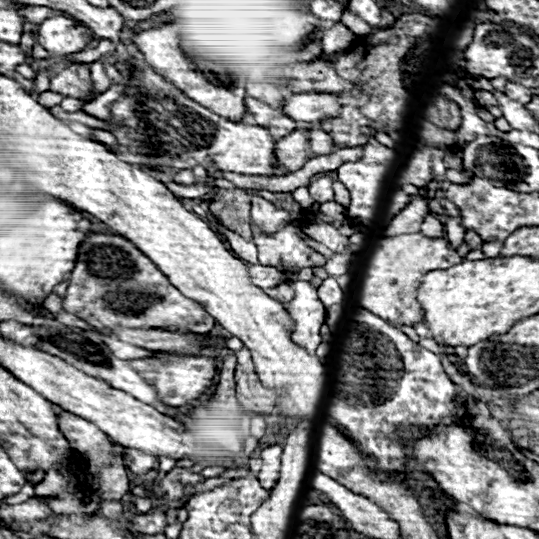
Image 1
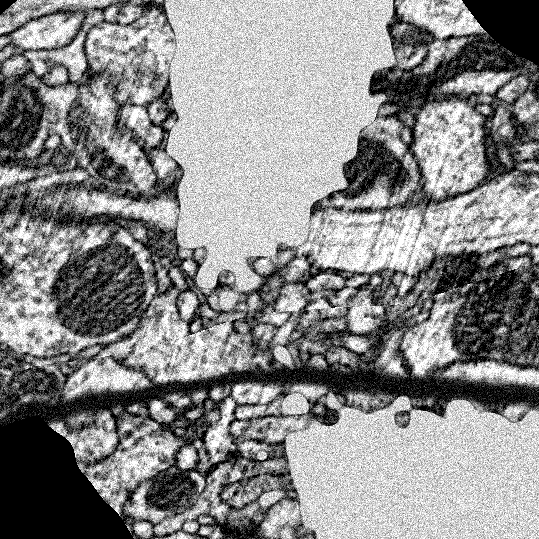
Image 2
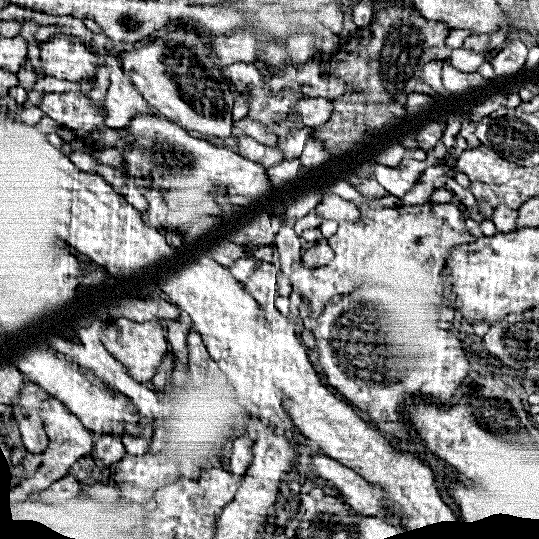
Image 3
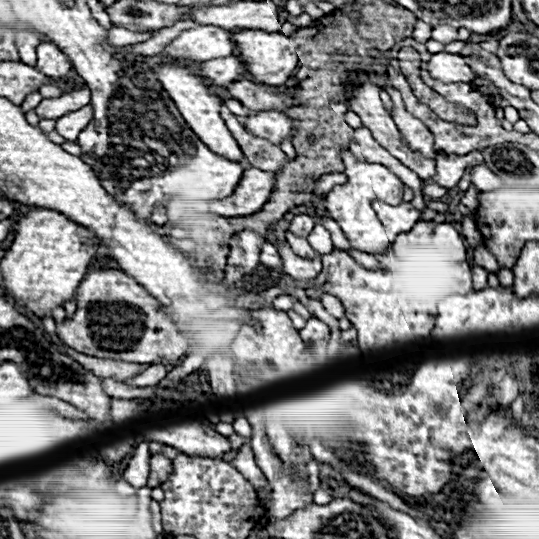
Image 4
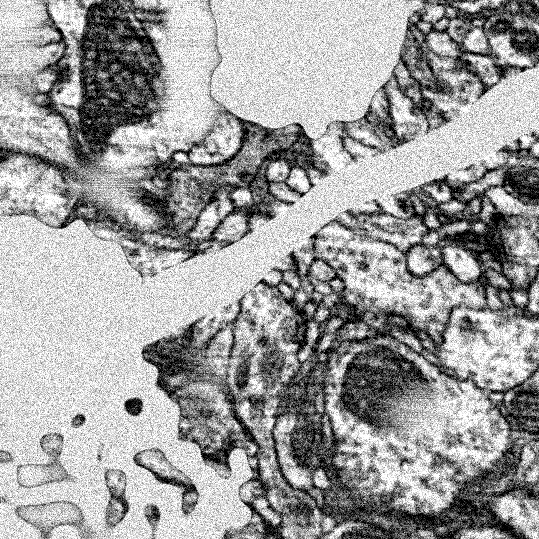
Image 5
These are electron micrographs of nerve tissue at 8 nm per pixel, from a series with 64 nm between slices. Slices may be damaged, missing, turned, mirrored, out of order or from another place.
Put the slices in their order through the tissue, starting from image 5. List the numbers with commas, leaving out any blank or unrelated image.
5, 4, 2, 1, 3

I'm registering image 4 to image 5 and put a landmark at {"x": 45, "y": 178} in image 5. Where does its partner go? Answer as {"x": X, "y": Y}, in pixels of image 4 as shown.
{"x": 67, "y": 227}

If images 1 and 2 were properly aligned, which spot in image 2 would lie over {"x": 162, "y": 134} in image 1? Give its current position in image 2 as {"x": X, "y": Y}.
{"x": 487, "y": 301}

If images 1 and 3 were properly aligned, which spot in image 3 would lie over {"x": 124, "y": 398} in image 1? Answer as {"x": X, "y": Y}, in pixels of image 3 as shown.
{"x": 90, "y": 373}

